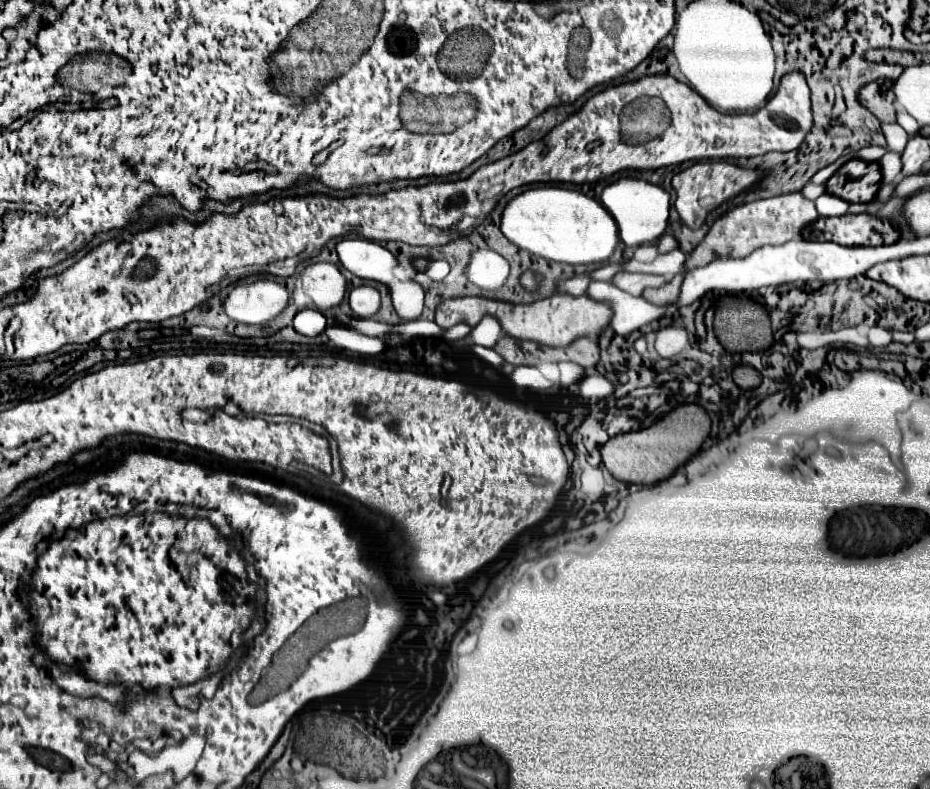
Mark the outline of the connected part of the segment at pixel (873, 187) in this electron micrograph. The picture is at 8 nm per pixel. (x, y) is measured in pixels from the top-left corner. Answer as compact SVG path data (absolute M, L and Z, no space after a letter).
M850 159L826 183L826 191L848 203L868 203L880 187L880 167L874 161Z

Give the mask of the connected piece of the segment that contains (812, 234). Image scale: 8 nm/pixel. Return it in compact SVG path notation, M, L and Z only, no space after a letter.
M868 213L820 217L802 229L806 241L832 241L838 245L890 245L898 241L898 231L890 221L882 221Z

